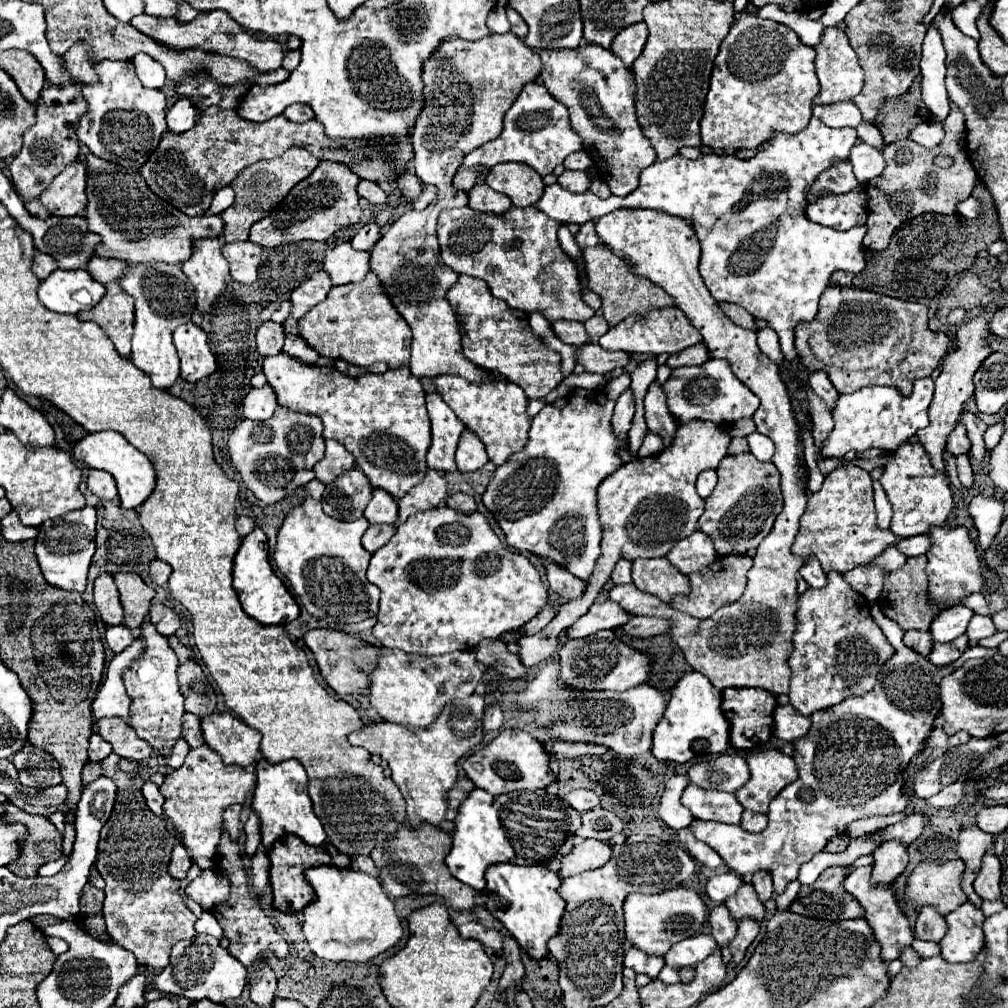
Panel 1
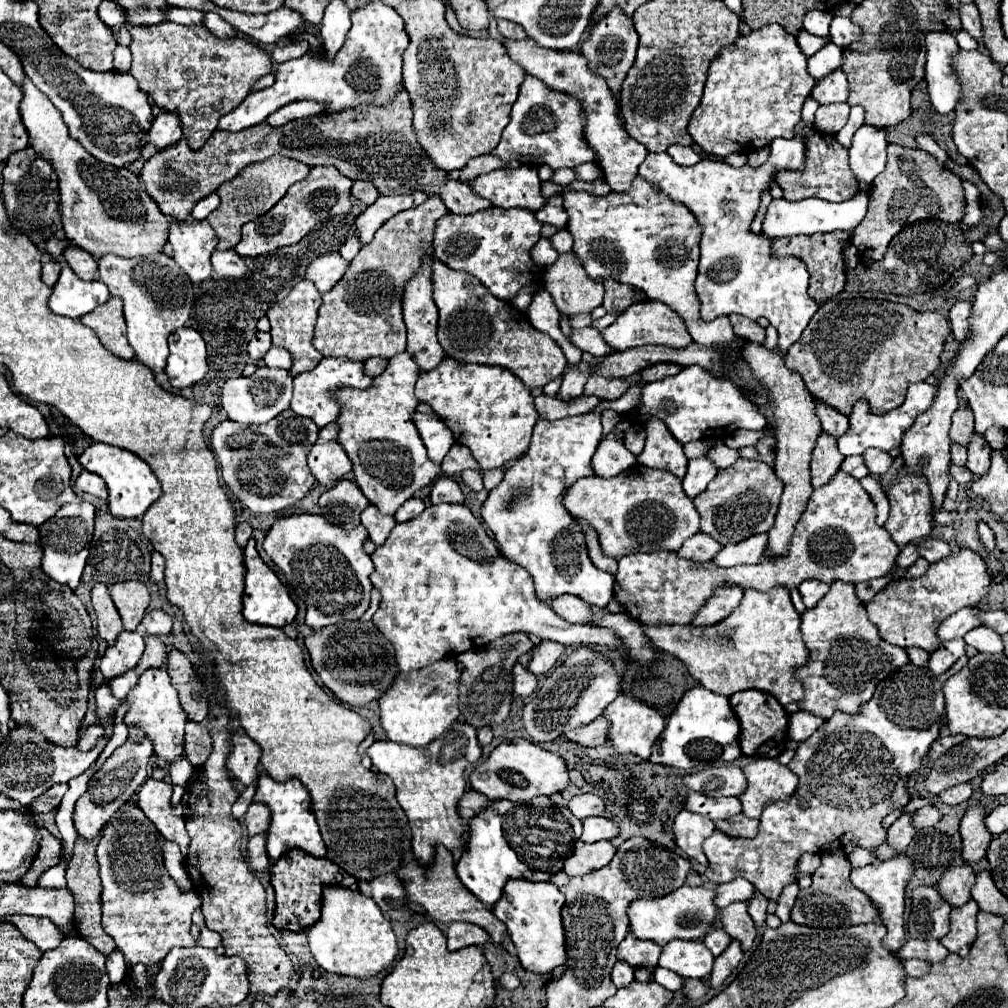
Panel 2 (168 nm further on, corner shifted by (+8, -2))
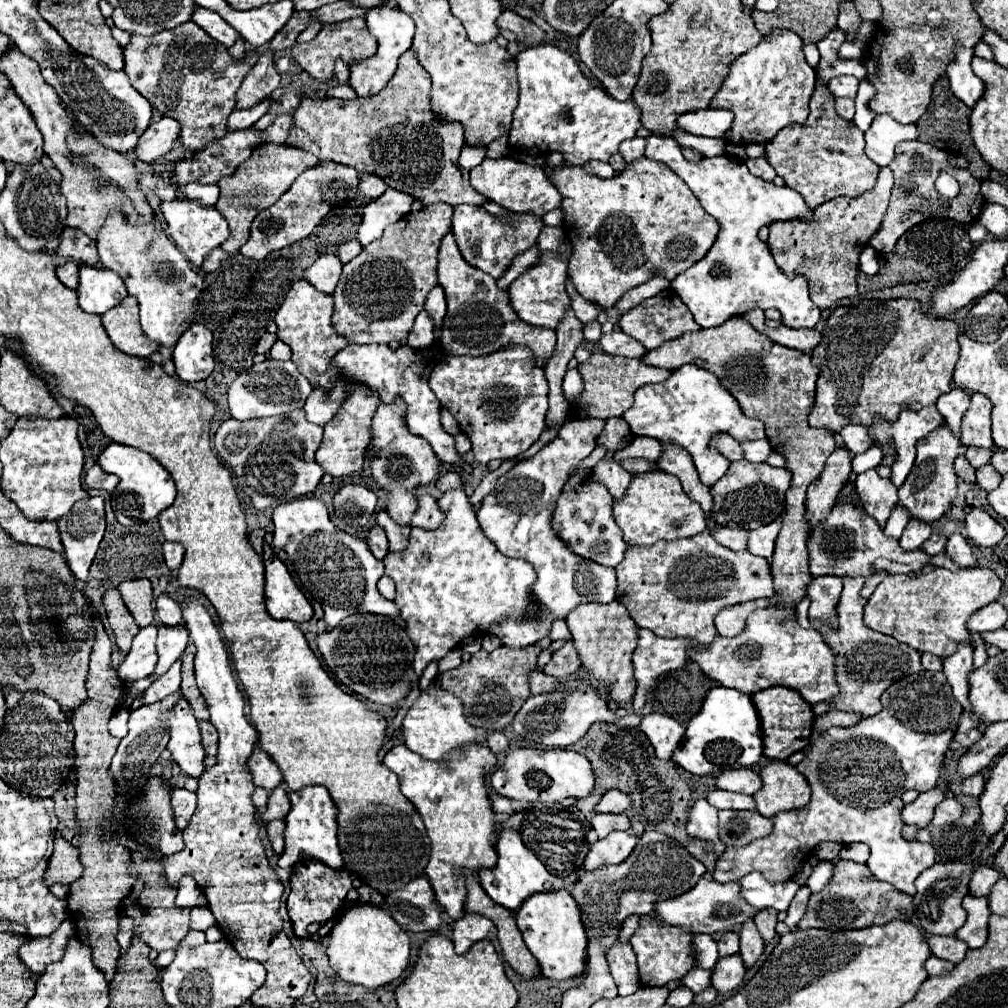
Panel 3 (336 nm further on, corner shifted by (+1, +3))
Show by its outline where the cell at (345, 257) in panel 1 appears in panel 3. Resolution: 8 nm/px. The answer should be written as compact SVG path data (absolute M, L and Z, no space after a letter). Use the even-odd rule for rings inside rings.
M321 255L309 269L305 269L303 279L309 281L317 291L331 295L341 277L343 263L337 255Z

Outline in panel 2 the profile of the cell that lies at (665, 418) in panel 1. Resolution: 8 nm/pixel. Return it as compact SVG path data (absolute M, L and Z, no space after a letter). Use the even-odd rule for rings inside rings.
M650 416L648 422L644 424L644 430L646 430L646 446L638 456L638 462L650 468L670 470L678 478L684 478L688 458L682 452L682 444L676 442L666 424L660 422L656 416Z

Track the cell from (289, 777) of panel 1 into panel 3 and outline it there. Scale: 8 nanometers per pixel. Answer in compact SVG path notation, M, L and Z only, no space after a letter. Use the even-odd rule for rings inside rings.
M311 787L303 789L301 793L289 793L291 799L291 811L285 817L287 827L285 827L285 851L279 857L279 867L285 871L293 871L295 863L301 857L311 857L321 863L325 863L331 869L341 869L343 867L343 857L339 851L339 841L337 841L337 807L325 787Z

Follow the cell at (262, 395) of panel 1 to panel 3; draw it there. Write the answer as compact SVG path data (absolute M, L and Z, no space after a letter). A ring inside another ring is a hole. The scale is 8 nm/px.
M267 359L263 363L255 363L249 371L241 373L229 387L229 413L233 419L247 421L255 417L273 417L285 415L293 409L301 409L305 399L311 393L309 381L297 371L293 361L275 361Z

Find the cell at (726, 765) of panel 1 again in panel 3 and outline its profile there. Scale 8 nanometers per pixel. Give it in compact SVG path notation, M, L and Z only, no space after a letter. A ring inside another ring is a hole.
M727 769L717 777L717 789L755 795L763 787L759 773L753 769Z

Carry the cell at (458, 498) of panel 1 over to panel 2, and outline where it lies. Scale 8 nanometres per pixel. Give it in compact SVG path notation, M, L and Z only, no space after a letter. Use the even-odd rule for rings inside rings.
M438 478L432 486L430 492L430 502L432 504L442 504L442 502L452 502L452 504L462 504L464 502L464 494L458 486L458 482L450 480L450 478Z

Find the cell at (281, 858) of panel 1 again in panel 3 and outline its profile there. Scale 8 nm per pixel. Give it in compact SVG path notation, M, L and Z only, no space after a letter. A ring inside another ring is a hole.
M303 859L301 863L295 865L293 869L293 877L291 877L291 895L287 899L287 909L289 909L289 917L293 921L295 927L295 935L297 937L313 937L315 933L309 931L309 925L317 925L317 931L325 925L333 925L337 923L337 919L341 917L343 909L345 909L345 897L349 893L349 889L357 889L359 893L359 901L361 903L369 903L369 905L383 905L383 895L377 893L375 889L369 889L369 885L361 883L359 879L353 881L351 873L347 873L345 869L329 869L327 865L313 861L313 859Z

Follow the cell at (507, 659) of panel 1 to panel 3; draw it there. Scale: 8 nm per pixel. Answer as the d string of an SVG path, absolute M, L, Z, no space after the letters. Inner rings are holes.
M533 671L533 677L529 677L529 685L531 685L531 693L533 695L541 695L541 693L551 693L557 691L557 679L549 677L541 671Z

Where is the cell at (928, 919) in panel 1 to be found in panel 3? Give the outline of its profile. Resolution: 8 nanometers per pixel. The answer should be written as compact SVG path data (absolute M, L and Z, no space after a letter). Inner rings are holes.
M949 861L949 863L935 863L933 867L925 869L915 885L917 893L913 897L915 915L919 917L921 927L927 935L955 935L955 931L965 923L967 911L961 907L963 897L969 893L969 881L971 873L977 869L979 861L975 863L961 863L961 861Z

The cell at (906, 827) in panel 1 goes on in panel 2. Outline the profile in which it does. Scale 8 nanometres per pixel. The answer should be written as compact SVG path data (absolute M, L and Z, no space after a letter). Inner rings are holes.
M924 806L914 812L914 826L916 830L924 830L930 826L936 826L940 820L940 812L934 806Z

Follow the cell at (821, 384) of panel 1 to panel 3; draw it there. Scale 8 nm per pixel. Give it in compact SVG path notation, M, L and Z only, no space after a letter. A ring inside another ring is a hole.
M847 425L847 429L841 431L841 437L845 441L845 447L855 455L865 453L871 445L875 445L873 439L867 433L867 427L863 427L863 425L859 425L859 427L857 425Z

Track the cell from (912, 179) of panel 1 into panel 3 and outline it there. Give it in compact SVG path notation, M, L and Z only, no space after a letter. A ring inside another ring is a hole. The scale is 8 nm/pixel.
M901 141L895 147L895 159L889 163L893 175L895 175L895 187L891 193L891 203L885 215L885 221L881 225L881 229L877 231L875 237L871 237L869 245L875 247L879 253L891 253L897 239L909 231L913 225L923 223L931 217L947 217L947 219L955 219L959 223L975 223L977 217L983 211L985 201L981 201L981 181L975 179L967 169L961 169L953 163L949 163L949 155L929 143L921 143L921 141ZM941 171L947 171L949 175L953 175L959 185L961 185L961 195L957 199L941 199L939 193L935 191L935 179Z

